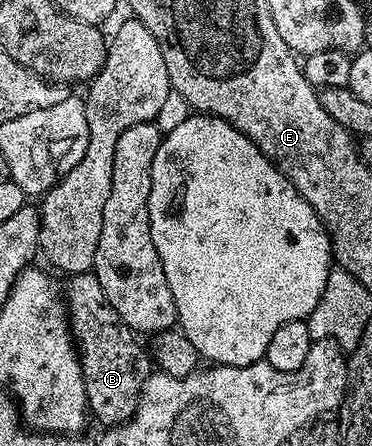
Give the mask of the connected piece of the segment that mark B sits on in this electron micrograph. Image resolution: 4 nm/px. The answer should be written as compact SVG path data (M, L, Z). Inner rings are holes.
M74 273L67 281L62 292L68 307L72 340L78 346L88 408L91 416L101 421L101 426L121 425L134 415L142 387L154 371L154 362L149 350L136 342L139 341L137 334L121 319L118 311L110 307L106 291L102 291L102 283L98 283L95 273Z

